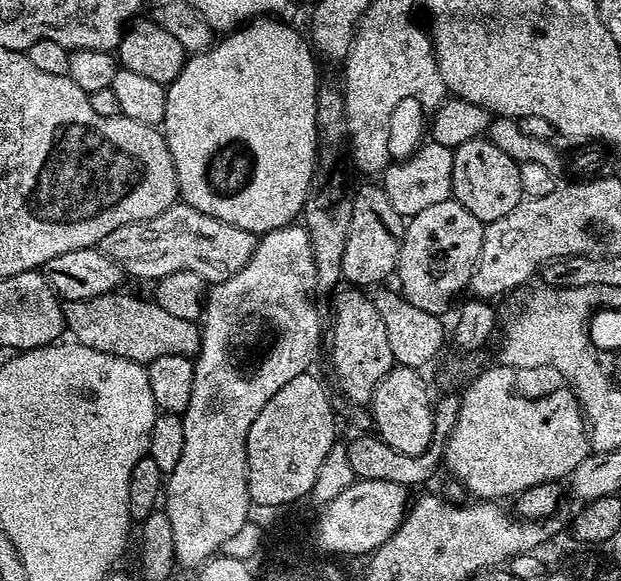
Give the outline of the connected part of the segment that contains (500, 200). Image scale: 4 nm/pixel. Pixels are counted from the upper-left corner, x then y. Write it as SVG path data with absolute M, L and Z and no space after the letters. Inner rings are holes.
M484 136L471 139L467 143L458 145L453 150L453 166L451 167L452 200L458 201L475 219L483 223L503 219L523 200L519 171L521 166L511 155L499 151L495 143L491 143Z

